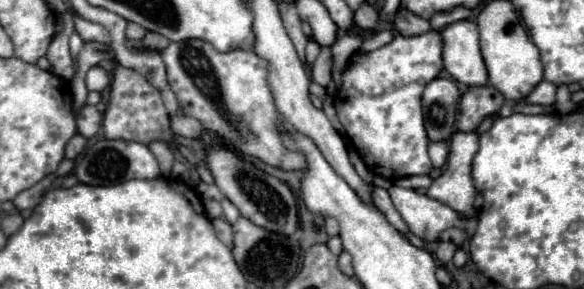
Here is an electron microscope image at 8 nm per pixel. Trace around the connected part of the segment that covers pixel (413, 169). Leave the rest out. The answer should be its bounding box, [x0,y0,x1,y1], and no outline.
[335,29,443,179]

